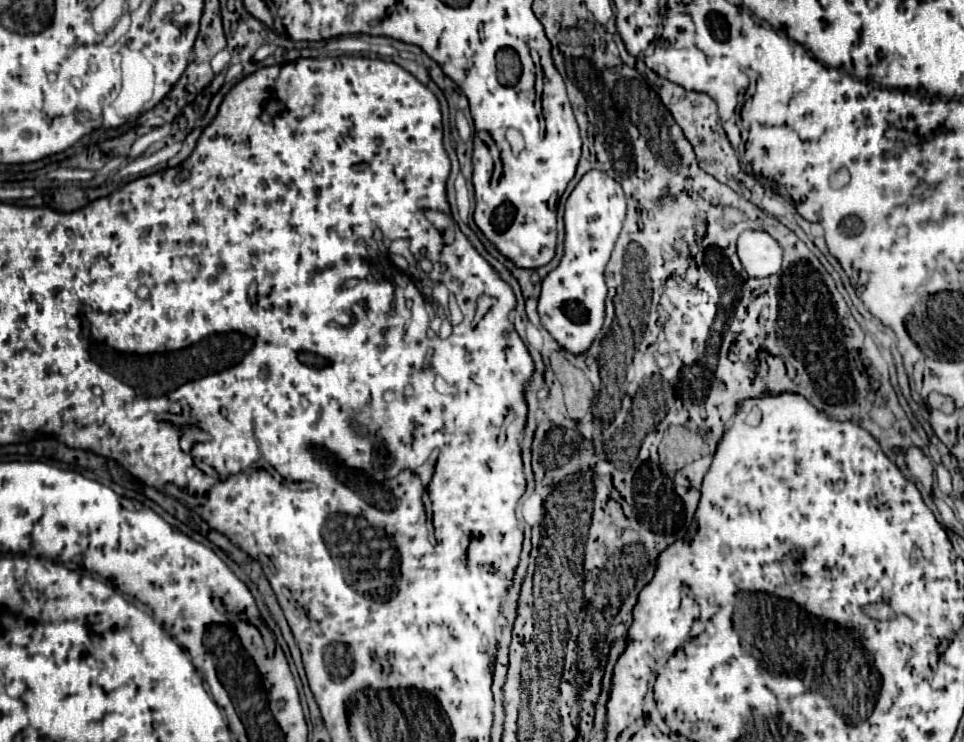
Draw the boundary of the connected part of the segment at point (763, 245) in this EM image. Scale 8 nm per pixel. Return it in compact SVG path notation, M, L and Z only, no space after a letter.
M745 231L737 241L737 255L751 277L769 277L781 269L781 245L767 231Z

